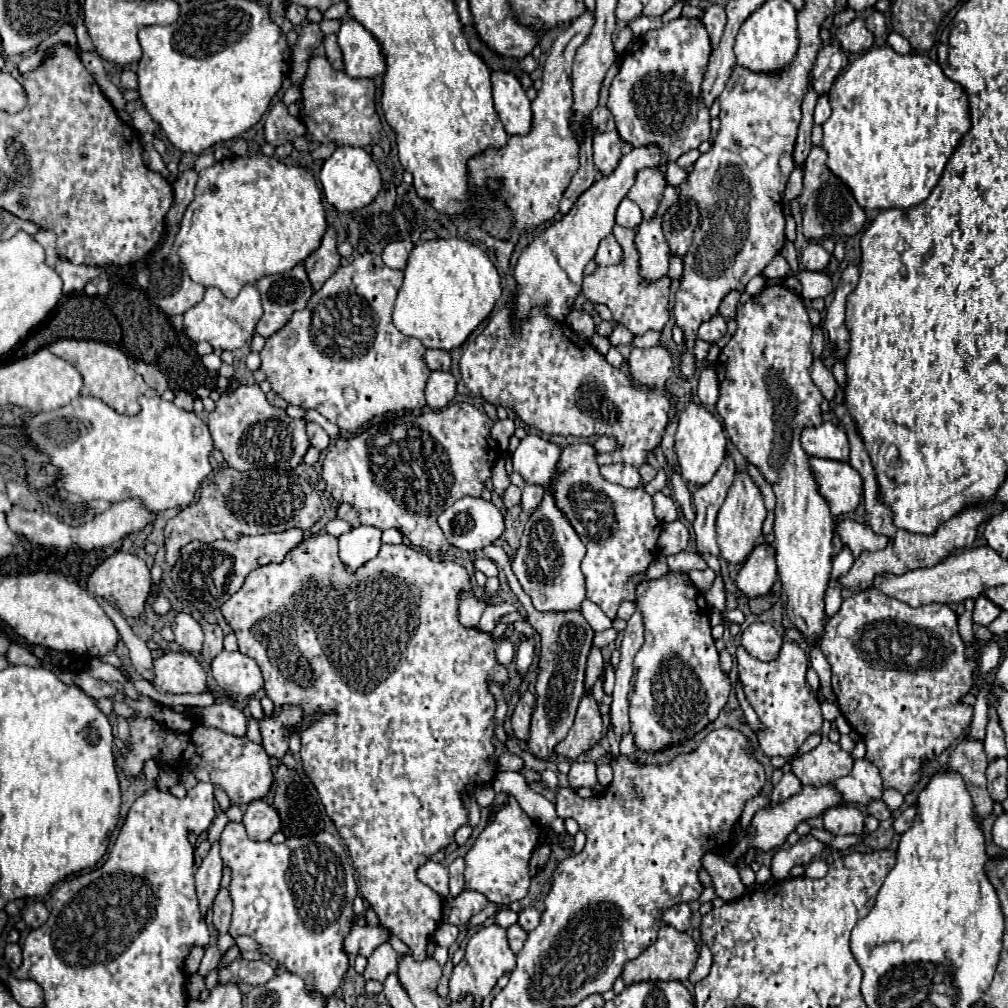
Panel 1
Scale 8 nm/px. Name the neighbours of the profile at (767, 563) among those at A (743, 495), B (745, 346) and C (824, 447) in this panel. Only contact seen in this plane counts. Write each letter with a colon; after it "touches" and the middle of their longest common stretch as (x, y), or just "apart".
A: touches (748, 554)
B: touches (776, 562)
C: apart

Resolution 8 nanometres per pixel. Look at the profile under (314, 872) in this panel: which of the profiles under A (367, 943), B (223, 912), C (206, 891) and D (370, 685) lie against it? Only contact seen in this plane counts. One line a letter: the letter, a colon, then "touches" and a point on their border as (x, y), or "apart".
A: touches (343, 941)
B: touches (232, 909)
C: touches (220, 853)
D: touches (352, 865)

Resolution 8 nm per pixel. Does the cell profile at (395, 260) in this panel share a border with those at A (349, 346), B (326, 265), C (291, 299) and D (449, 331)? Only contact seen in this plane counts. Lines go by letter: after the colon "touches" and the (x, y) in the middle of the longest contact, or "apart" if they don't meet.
A: touches (389, 266)
B: apart
C: apart
D: touches (408, 256)

